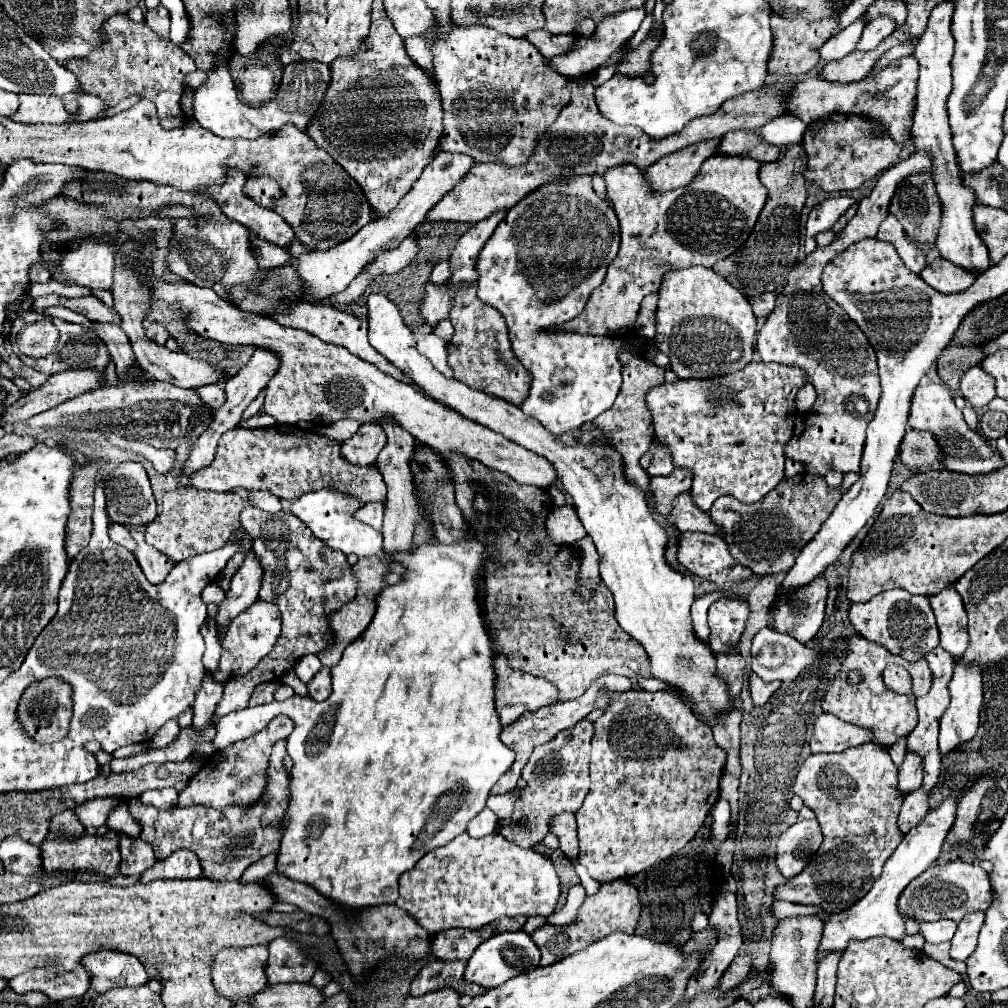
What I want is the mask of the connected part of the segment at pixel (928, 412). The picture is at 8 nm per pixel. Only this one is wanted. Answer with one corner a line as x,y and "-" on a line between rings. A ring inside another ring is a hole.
927,384
915,388
909,412
909,426
917,430
931,430
937,436
941,450
947,456
943,460
943,466
949,470
967,474
987,474
1005,466
1001,456
993,448
989,448
987,440
965,424
961,410
953,404
953,398
943,384

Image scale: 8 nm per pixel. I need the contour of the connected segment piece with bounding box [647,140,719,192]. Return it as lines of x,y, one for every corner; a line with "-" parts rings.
705,140
703,144
689,144
671,156
663,156
663,160
657,160
647,168
651,186
663,192
687,186
697,176
701,164
715,154
715,148
719,148
719,140

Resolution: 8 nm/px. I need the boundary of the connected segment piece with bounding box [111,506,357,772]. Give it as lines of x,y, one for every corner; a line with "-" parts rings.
245,506
245,510
241,512
241,526
249,532
253,552
255,556
259,556
259,562
263,564
263,582
261,582
259,598
263,602
277,604
281,610
283,630
277,644
273,646
273,652
269,652
269,656
265,656
259,662
259,666
253,668
247,676
229,680
225,684
225,692
221,702
215,708
215,716
211,718
211,724
203,728
203,732
195,732
195,728
189,728
189,726
181,728
179,736
167,748
161,748
161,750
149,748
141,754
135,754
123,760
111,760
111,772
131,772
151,762
163,764
169,760
171,762
187,760
191,752
195,750
195,744
211,742
215,738
217,722
225,714
247,708
253,688
257,684
279,680
287,670
291,670
299,662
301,656
315,654
325,644
329,644
331,632
327,628
329,626
327,614
333,610
339,610
347,600
353,600
357,578
353,576
351,566
345,560
345,554
339,550
327,548
323,540
315,538
313,532
307,526
303,526
303,522
299,522
299,518
295,518
291,512
281,510
275,514
267,514
259,508

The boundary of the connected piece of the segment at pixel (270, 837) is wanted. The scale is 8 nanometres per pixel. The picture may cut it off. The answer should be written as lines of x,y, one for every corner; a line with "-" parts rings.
285,740
275,744
271,754
267,792
263,794
263,800
257,802
253,808
241,810
233,806
227,808
225,812
215,812
205,806
195,806
159,812
151,806
141,804
137,798
129,800
131,814
143,824
141,840
147,840
153,846
157,860
167,858
179,848
187,848
199,856
203,874
207,878
211,880
239,878
249,864
279,850
283,838
283,816
287,812
287,784
291,784
289,770
283,764
283,758
287,754
285,746
287,746

